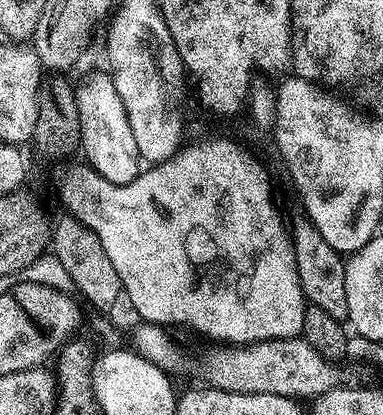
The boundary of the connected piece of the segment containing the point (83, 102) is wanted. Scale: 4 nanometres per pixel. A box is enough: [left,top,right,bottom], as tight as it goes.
[75,73,141,184]

